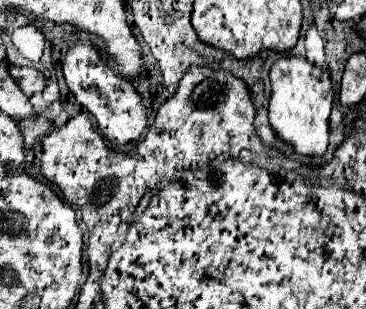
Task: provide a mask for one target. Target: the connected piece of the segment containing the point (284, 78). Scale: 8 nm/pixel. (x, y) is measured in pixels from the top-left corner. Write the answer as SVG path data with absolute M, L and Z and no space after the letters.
M281 56L271 66L269 78L271 78L271 88L273 88L271 102L269 102L269 122L273 130L277 132L277 136L293 144L297 154L323 156L323 152L327 150L327 142L329 142L329 112L333 106L333 86L331 86L329 72L307 62L303 56Z

